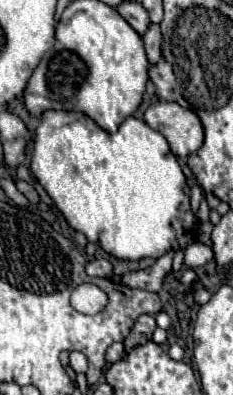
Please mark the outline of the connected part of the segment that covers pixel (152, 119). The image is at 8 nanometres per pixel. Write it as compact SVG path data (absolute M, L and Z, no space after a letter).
M157 101L145 111L145 123L157 129L177 157L187 157L203 145L203 125L197 113L173 101Z

